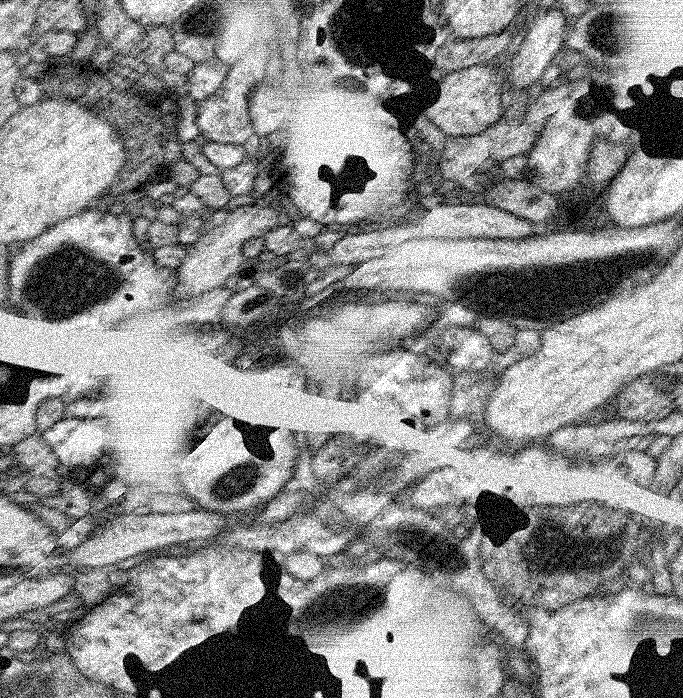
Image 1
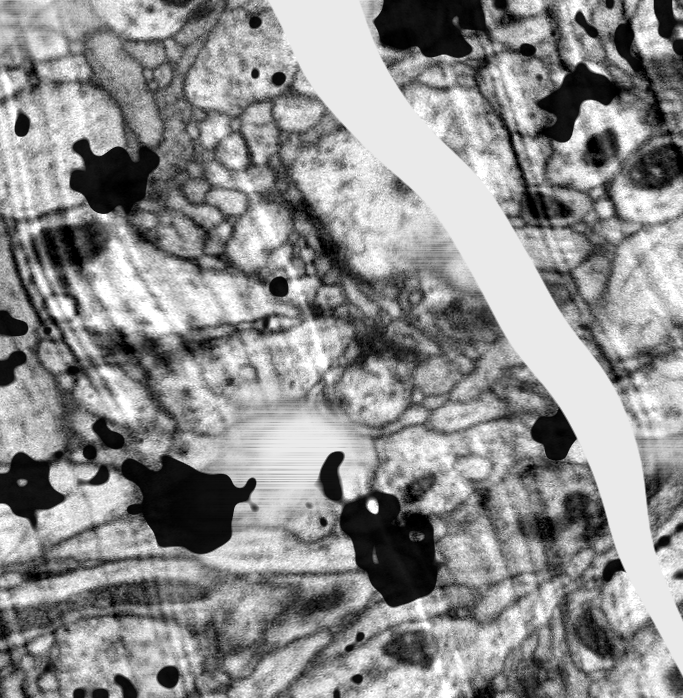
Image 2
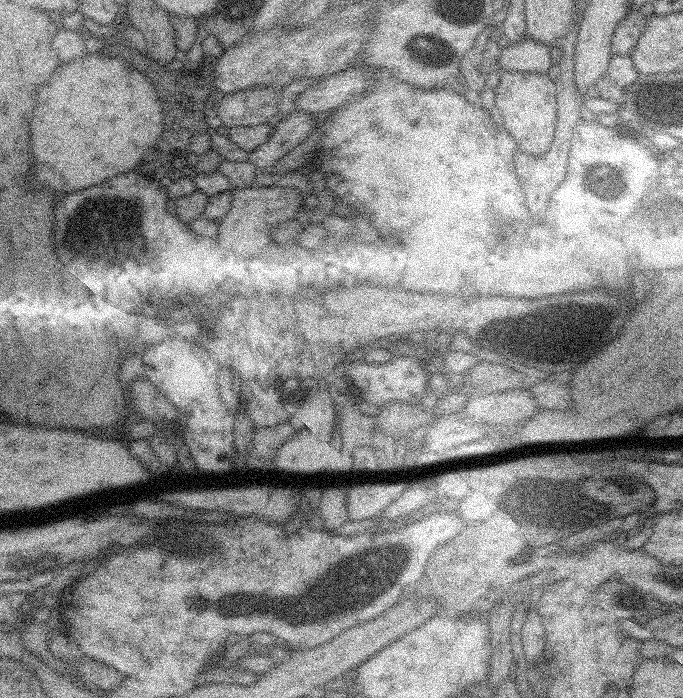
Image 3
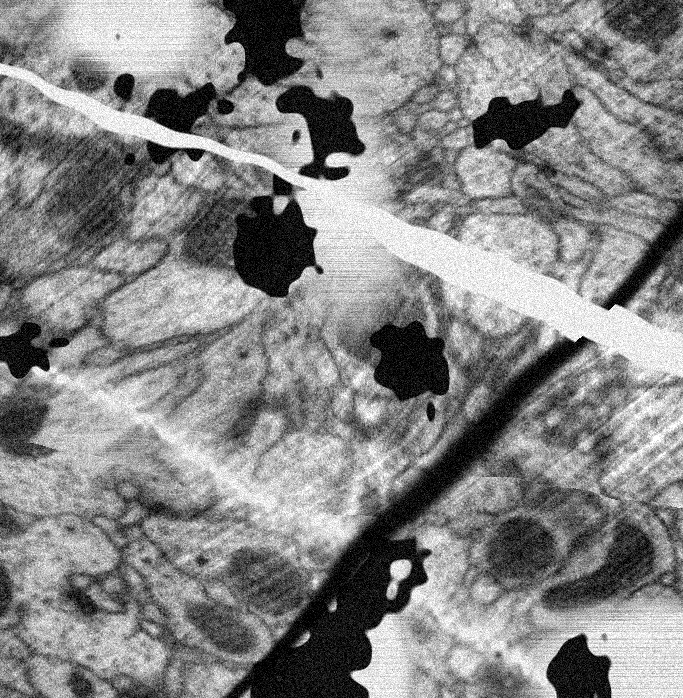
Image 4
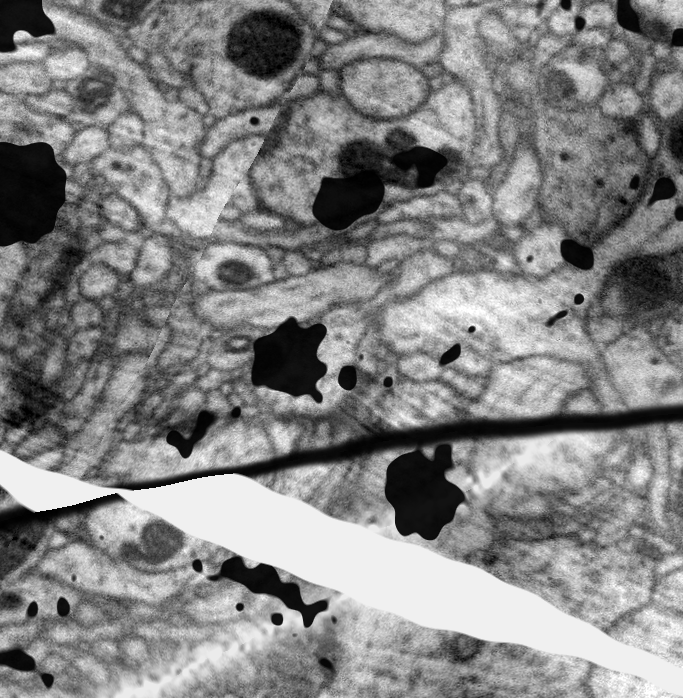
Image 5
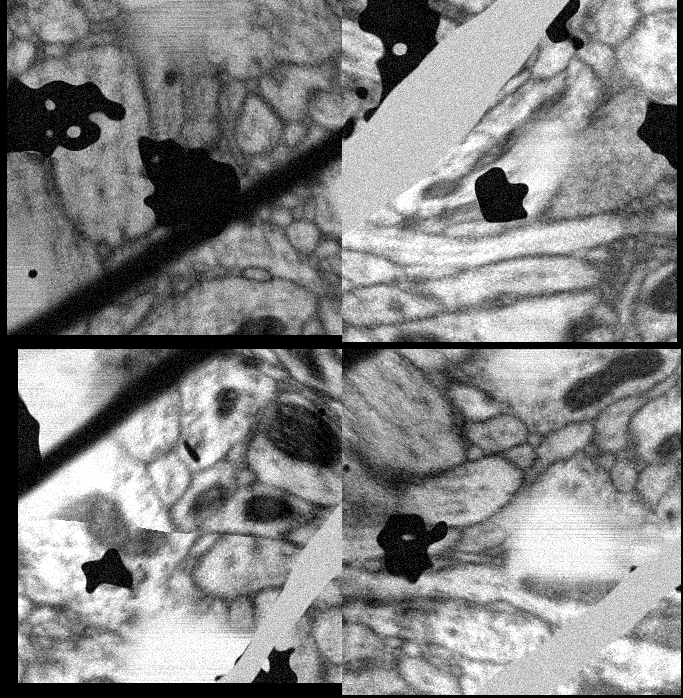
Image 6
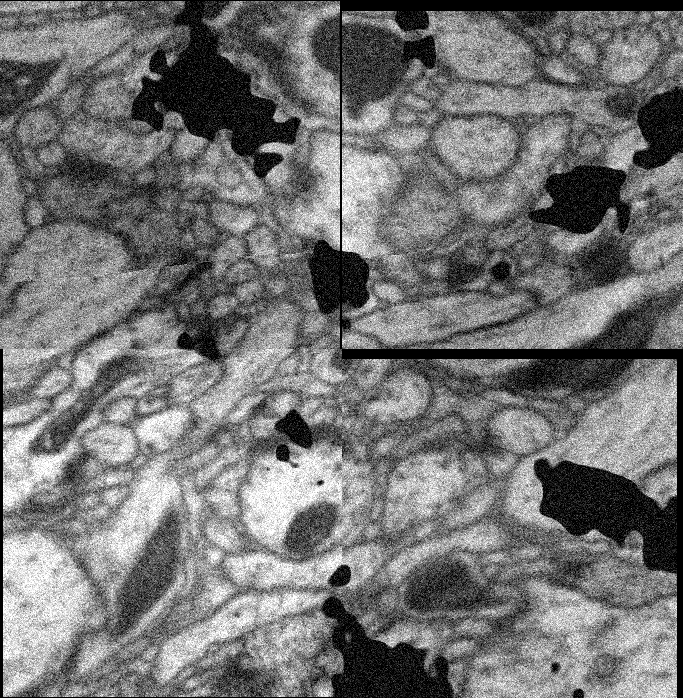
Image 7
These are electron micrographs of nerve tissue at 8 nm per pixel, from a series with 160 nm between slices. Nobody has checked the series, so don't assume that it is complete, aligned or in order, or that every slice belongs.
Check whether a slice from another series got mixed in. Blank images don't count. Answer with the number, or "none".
4

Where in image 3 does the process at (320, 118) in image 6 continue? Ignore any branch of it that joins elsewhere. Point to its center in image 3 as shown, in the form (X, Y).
(331, 91)

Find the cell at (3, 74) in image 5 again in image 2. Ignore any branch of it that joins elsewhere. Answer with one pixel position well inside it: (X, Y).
(121, 75)

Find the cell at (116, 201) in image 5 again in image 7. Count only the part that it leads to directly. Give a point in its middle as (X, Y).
(237, 222)

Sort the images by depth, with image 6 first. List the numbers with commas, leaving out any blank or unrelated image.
6, 2, 3, 1, 7, 5

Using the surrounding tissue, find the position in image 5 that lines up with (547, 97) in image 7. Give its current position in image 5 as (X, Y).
(462, 38)

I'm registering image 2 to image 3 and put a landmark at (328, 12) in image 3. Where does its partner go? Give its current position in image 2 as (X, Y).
(255, 33)

